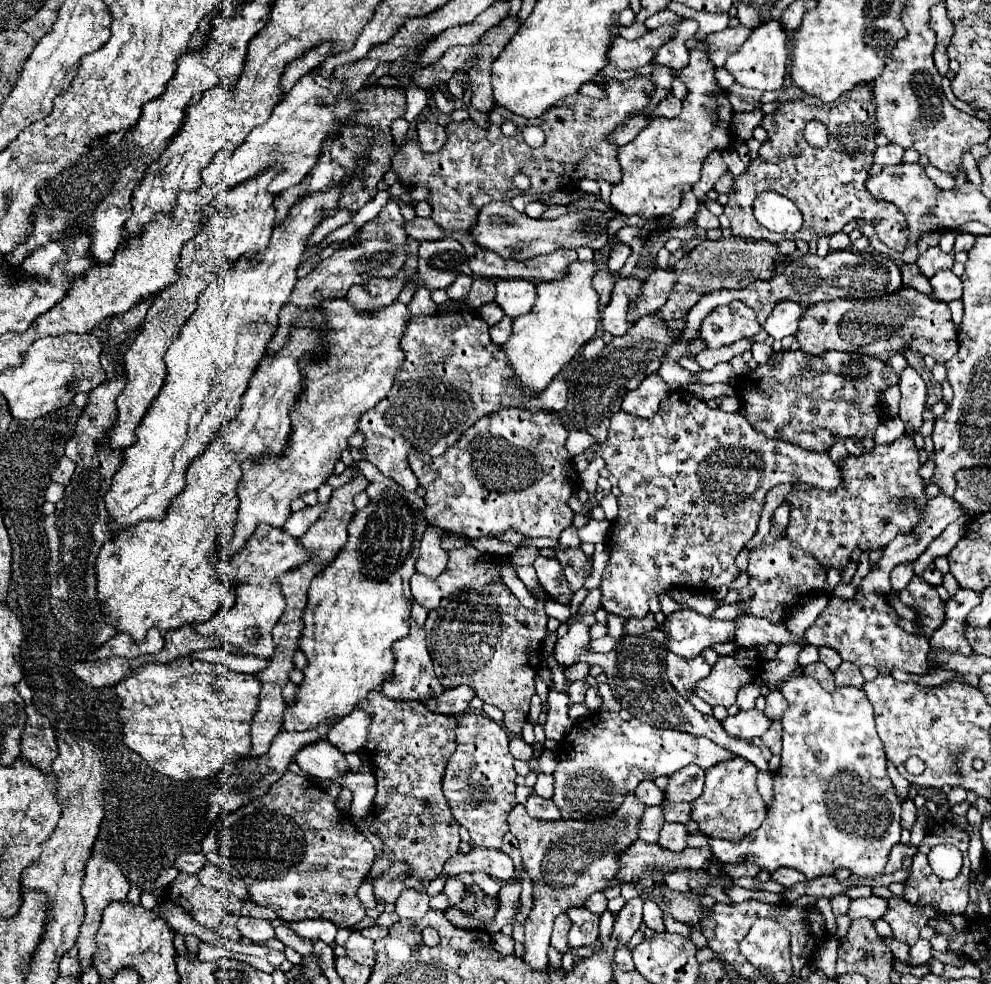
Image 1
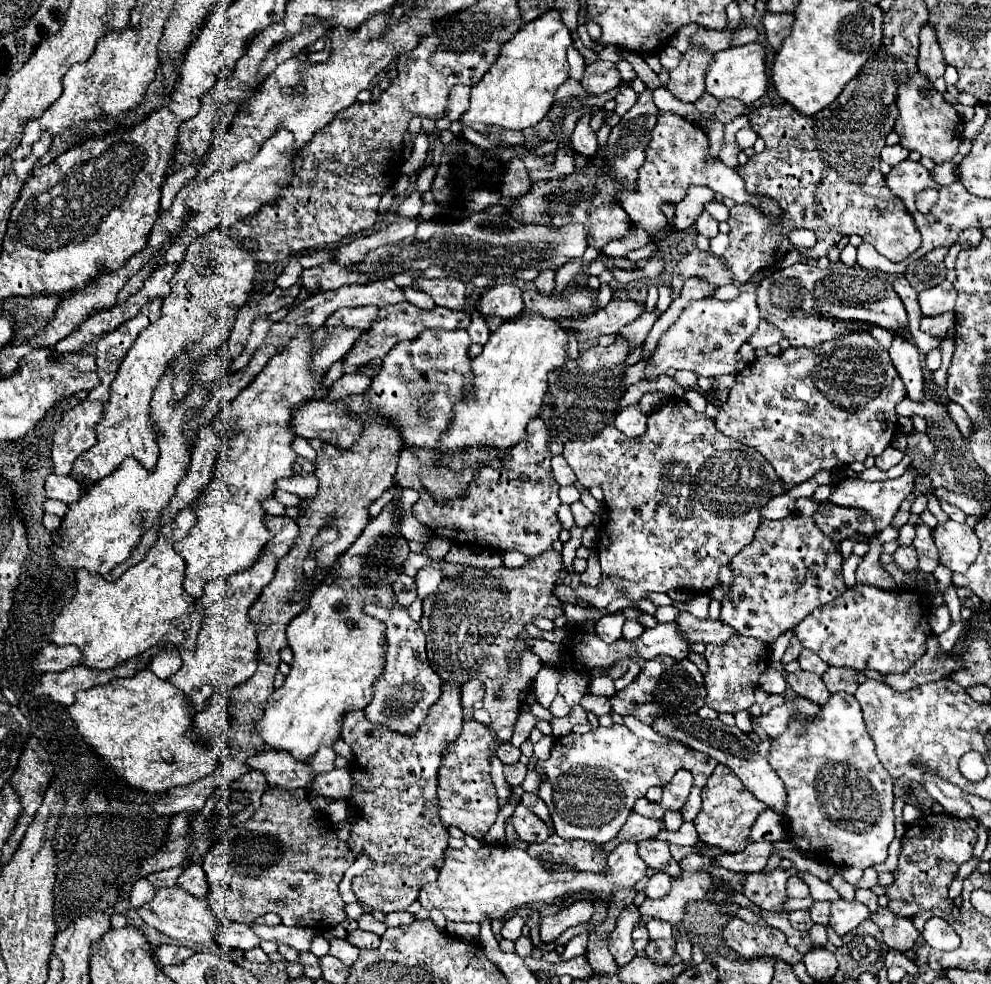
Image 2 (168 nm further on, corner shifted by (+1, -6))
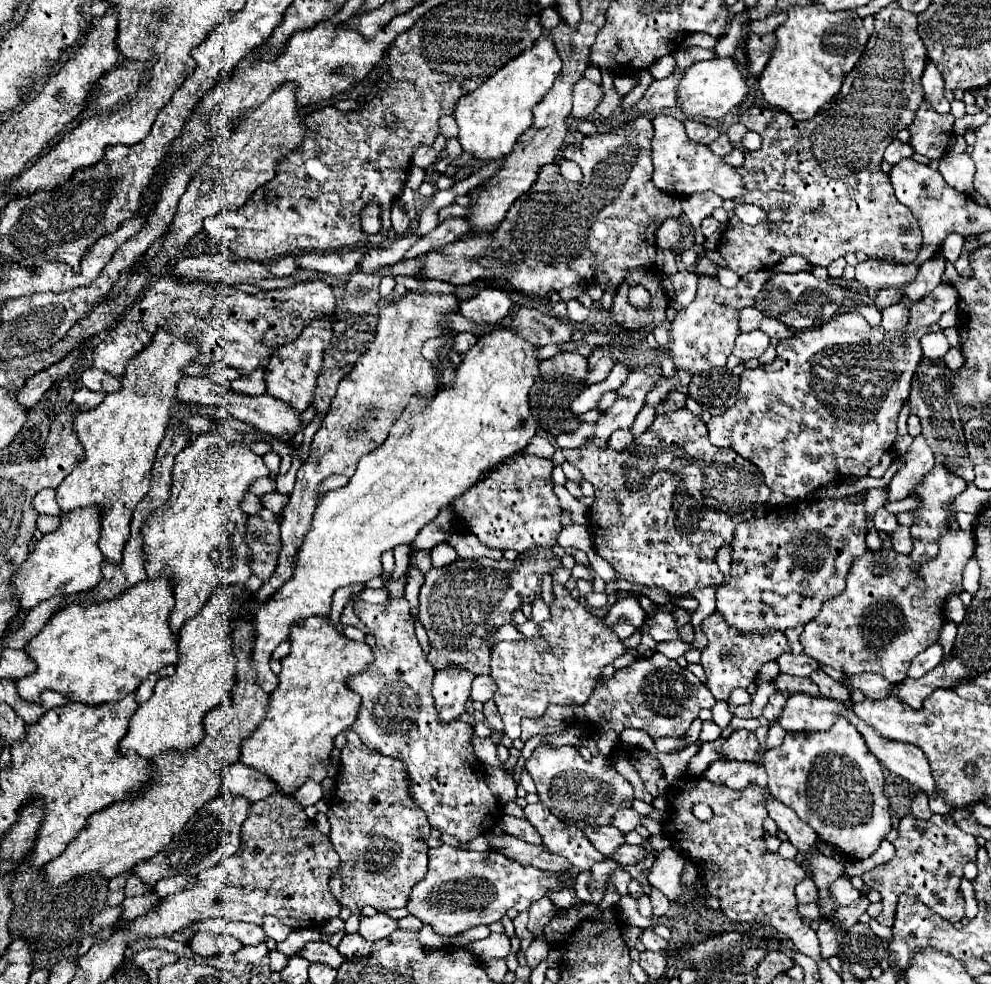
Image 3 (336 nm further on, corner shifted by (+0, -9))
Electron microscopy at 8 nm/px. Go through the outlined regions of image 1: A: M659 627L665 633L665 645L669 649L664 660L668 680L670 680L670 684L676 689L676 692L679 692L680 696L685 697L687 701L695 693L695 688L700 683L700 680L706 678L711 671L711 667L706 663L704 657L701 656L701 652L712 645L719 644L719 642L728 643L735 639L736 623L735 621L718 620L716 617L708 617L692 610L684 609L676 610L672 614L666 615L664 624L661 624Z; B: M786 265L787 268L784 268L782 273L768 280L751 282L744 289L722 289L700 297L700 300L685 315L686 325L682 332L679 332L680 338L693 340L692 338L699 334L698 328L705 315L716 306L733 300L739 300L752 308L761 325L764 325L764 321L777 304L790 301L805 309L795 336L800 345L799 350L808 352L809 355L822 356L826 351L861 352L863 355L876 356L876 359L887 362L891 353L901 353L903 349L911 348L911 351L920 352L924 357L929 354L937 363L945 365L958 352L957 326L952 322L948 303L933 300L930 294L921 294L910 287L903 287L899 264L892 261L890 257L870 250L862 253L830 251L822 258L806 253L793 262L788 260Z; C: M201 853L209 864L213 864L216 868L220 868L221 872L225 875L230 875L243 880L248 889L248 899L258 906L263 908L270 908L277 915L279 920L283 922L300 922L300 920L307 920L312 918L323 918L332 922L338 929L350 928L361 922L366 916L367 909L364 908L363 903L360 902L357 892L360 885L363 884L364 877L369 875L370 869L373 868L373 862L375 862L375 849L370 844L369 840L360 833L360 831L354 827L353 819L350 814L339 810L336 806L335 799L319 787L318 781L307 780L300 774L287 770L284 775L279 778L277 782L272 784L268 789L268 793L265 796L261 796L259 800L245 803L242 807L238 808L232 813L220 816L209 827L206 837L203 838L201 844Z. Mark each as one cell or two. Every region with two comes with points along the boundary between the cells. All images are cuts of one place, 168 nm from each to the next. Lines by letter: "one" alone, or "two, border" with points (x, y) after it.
A: two, border (669, 651), (688, 658), (700, 655)
B: two, border (903, 287), (897, 291), (862, 299), (836, 298), (822, 300), (811, 303), (804, 308)
C: one

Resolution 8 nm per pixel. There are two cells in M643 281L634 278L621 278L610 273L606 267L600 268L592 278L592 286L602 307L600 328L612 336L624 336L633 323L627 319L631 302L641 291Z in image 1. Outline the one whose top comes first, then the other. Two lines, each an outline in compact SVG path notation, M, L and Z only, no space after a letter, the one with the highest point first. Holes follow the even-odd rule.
M606 267L600 268L596 275L592 278L592 286L599 297L599 305L603 308L608 306L611 300L612 289L615 288L617 274L610 273Z
M617 277L615 288L612 289L608 306L600 311L600 328L612 336L624 336L633 323L627 319L631 302L634 302L641 291L643 281L634 278Z

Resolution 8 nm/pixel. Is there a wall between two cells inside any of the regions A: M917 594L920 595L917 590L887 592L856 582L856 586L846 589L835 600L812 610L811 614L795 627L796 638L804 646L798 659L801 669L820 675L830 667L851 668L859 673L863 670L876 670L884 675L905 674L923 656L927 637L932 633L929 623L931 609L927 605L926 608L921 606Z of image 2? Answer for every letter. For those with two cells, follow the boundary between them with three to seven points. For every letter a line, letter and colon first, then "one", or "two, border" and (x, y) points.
A: two, border (804, 648), (806, 647), (814, 651), (829, 667)

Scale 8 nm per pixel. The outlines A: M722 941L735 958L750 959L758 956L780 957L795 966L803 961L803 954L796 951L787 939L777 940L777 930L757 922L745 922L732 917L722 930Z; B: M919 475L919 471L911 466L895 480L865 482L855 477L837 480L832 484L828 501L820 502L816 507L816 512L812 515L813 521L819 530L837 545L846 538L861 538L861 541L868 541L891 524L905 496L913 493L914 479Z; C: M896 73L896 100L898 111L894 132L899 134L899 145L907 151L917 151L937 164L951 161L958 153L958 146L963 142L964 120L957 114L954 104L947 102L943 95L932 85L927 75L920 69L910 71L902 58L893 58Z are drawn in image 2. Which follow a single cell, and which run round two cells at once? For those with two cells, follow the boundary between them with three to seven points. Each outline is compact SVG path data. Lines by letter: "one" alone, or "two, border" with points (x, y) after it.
A: one
B: two, border (828, 501), (864, 509), (873, 519), (877, 533)
C: one

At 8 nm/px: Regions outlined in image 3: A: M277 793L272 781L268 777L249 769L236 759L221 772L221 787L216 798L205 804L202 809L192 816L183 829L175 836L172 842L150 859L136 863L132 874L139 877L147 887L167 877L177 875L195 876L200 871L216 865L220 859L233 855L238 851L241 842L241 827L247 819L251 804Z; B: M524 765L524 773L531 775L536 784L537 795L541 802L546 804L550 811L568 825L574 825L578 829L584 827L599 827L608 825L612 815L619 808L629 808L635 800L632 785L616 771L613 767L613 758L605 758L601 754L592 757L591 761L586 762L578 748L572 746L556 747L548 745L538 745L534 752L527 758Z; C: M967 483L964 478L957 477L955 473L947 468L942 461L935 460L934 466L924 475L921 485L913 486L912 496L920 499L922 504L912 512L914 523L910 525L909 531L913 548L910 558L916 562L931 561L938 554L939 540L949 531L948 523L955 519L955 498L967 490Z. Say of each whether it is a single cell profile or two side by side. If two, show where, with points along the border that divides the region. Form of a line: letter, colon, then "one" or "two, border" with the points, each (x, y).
A: two, border (219, 794), (240, 796), (250, 804)
B: one
C: one

